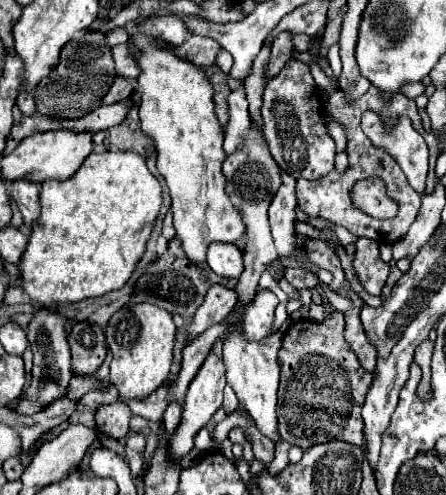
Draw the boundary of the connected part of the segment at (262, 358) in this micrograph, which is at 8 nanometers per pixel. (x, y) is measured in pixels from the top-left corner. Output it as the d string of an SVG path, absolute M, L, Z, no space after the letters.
M231 330L223 344L223 364L225 364L225 380L235 390L239 404L245 408L245 412L253 418L255 426L261 434L265 434L273 444L281 442L281 436L277 432L277 416L275 416L275 404L277 404L277 386L279 386L279 362L277 352L281 348L283 334L277 332L275 336L269 336L261 342L247 342L241 336L241 330Z

